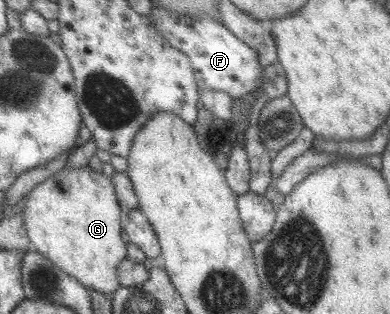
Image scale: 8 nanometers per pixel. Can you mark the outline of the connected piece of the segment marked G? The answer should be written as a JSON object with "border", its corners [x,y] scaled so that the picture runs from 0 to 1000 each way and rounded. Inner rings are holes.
{"border":[[[223,525],[156,538],[67,615],[51,685],[79,790],[195,889],[213,914],[272,943],[285,943],[300,917],[313,914],[300,895],[300,841],[323,818],[323,777],[310,768],[318,694],[300,650],[290,586],[262,548],[236,541]]]}

